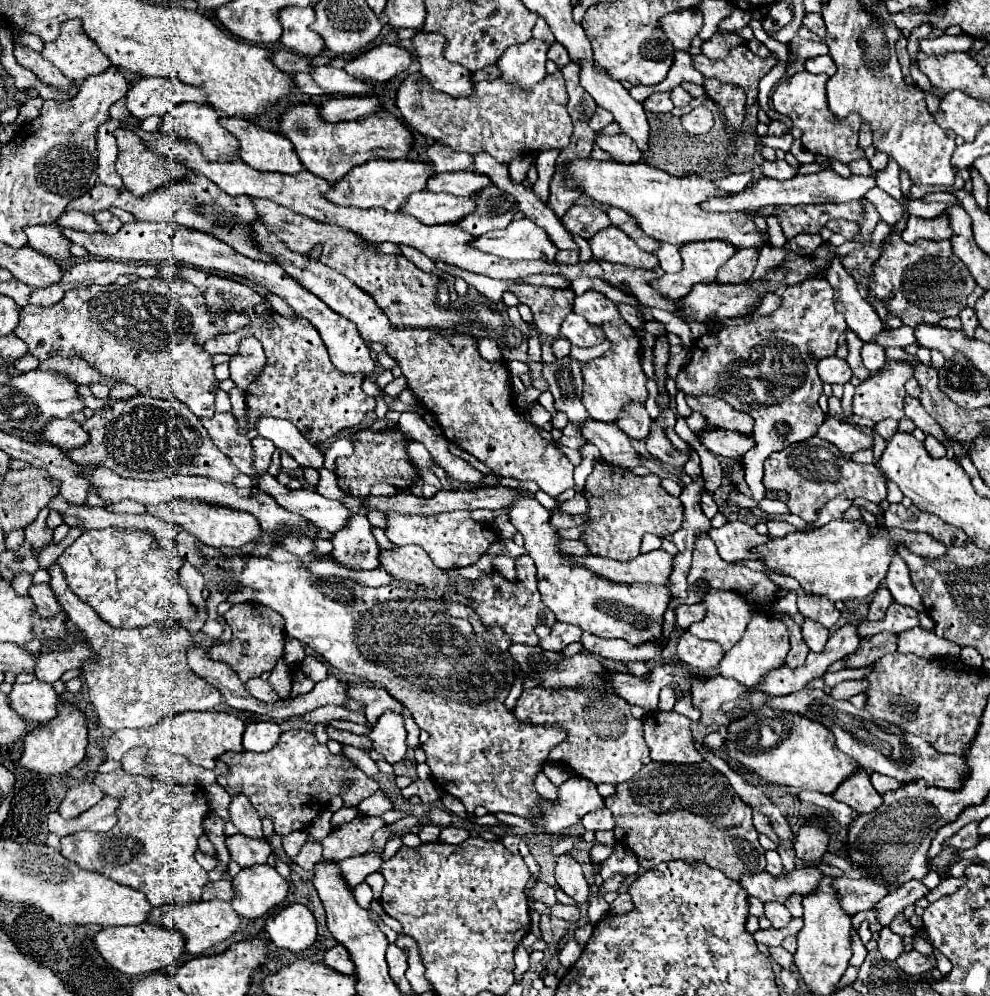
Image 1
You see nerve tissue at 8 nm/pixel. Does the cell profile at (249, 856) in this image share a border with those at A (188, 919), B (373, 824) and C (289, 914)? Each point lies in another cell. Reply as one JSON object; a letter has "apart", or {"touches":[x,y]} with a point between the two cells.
{"A":"apart","B":"apart","C":"apart"}

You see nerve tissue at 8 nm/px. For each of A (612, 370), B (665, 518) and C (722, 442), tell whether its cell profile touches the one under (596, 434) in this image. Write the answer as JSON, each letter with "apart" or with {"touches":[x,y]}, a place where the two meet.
{"A":{"touches":[601,421]},"B":{"touches":[616,464]},"C":"apart"}

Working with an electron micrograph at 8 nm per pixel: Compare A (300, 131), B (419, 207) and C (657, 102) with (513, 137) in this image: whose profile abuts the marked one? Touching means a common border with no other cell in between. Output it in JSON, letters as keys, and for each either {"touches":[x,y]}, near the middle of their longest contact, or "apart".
{"A":{"touches":[409,127]},"B":"apart","C":"apart"}

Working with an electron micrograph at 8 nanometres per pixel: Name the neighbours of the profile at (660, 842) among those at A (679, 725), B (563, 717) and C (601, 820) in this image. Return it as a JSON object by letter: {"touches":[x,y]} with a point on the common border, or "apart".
{"A":{"touches":[677,763]},"B":{"touches":[635,774]},"C":{"touches":[612,816]}}

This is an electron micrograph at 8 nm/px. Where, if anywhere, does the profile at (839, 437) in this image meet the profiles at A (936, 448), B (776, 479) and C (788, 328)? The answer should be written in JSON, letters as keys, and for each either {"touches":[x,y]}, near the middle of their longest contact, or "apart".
{"A":"apart","B":{"touches":[832,443]},"C":{"touches":[820,425]}}

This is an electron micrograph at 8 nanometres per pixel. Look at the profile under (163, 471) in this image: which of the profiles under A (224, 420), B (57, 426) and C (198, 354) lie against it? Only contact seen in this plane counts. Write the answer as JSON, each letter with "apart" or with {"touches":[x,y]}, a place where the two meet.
{"A":{"touches":[218,447]},"B":{"touches":[88,438]},"C":{"touches":[175,399]}}

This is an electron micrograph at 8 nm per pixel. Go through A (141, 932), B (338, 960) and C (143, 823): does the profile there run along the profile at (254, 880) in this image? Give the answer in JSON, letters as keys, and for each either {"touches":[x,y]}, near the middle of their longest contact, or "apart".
{"A":"apart","B":"apart","C":"apart"}

